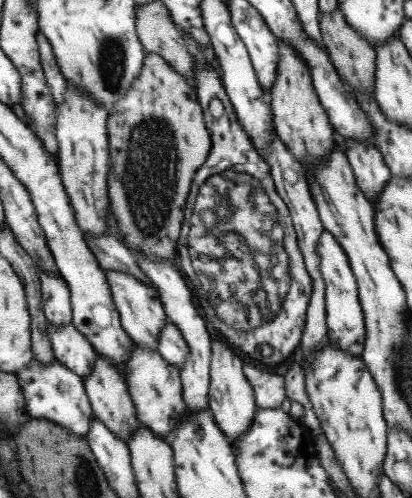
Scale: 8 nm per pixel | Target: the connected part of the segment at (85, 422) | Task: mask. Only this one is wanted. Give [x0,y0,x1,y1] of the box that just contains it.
[18,358,94,438]

